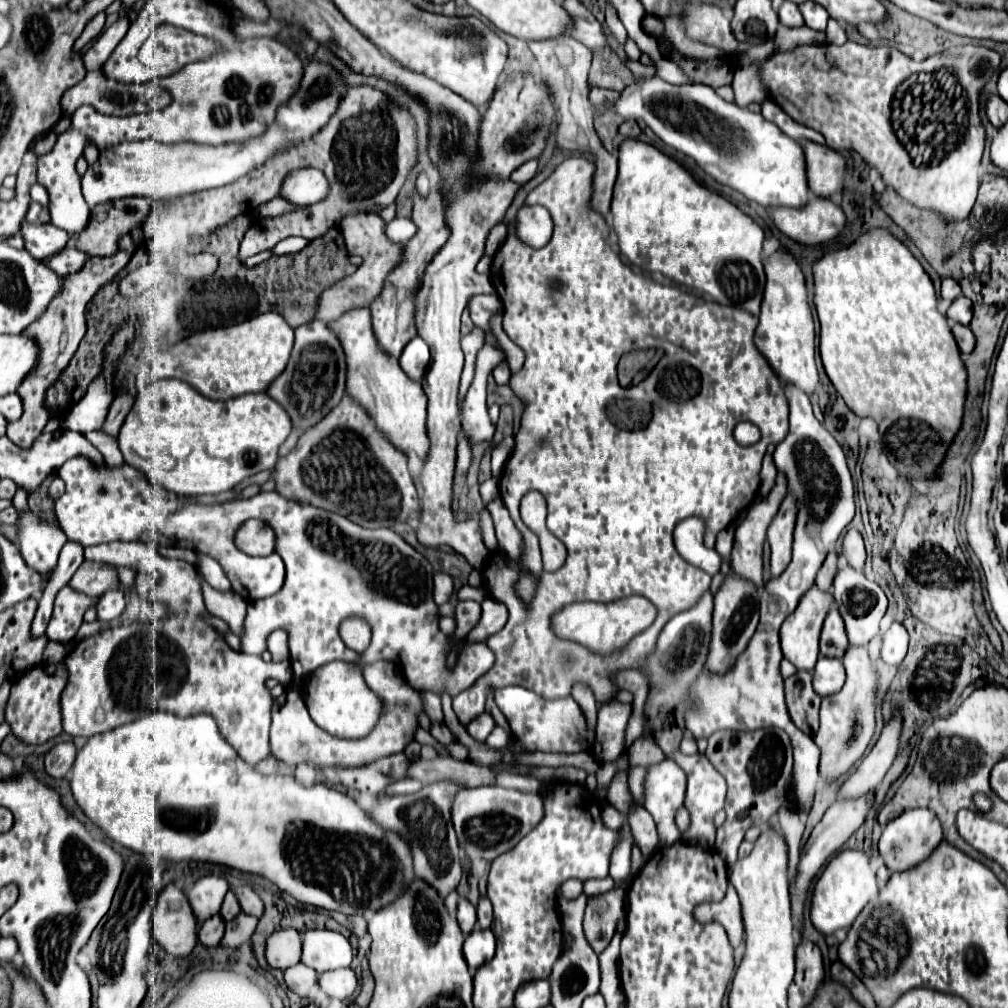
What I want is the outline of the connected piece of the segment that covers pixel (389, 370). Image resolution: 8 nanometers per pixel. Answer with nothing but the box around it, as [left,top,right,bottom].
[327,308,429,460]

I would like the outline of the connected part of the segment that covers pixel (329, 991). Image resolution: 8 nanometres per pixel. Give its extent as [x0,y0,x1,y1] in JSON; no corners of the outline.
[319,968,357,1000]

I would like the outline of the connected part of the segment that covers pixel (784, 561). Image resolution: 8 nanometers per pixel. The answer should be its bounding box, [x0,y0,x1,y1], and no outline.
[767,494,795,576]

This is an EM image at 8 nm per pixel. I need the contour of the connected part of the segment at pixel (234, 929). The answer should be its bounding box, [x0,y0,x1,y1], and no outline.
[221,912,257,948]

